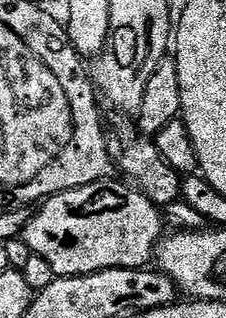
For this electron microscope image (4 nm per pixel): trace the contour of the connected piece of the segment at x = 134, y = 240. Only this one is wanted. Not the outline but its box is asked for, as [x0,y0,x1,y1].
[24,181,164,278]

